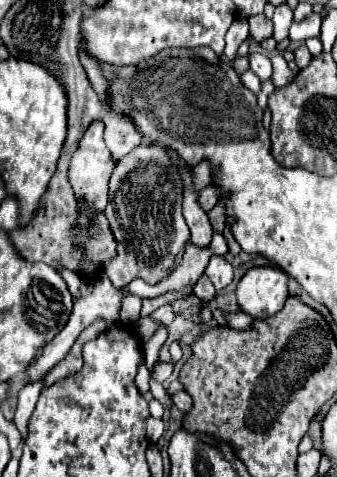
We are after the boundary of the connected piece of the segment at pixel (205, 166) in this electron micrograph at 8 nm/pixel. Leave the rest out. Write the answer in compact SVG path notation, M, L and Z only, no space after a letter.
M204 160L193 168L193 182L198 192L211 183L210 164Z

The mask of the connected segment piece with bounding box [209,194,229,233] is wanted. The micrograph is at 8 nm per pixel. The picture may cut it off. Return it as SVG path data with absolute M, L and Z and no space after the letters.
M226 194L225 197L220 200L214 208L209 212L209 219L214 231L223 232L225 228L225 203L229 197L229 194Z

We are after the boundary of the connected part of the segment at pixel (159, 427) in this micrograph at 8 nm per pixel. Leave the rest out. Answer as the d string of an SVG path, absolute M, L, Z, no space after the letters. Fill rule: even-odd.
M149 417L149 421L145 421L145 429L147 429L147 437L149 437L153 443L157 443L159 437L163 435L163 431L165 431L165 425L163 425L161 419Z

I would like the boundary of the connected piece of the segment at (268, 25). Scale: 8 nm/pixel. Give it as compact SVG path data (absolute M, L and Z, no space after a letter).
M253 15L249 17L249 33L255 41L263 41L273 35L273 23L265 15Z

